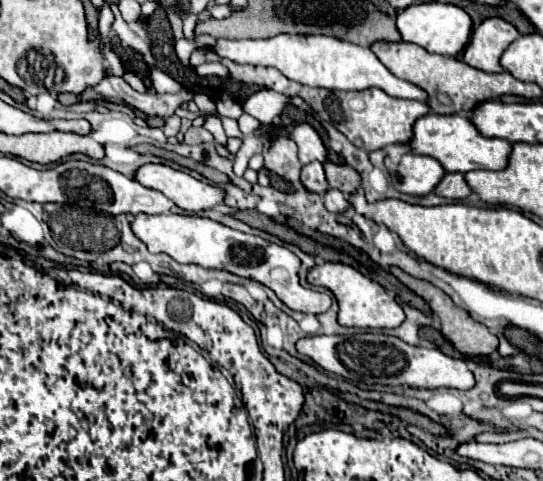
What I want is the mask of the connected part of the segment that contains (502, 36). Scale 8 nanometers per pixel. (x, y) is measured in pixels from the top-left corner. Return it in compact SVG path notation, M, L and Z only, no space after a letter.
M500 17L486 19L478 29L474 29L468 47L464 49L464 61L480 71L500 73L504 71L500 57L518 37L520 33L512 23Z

